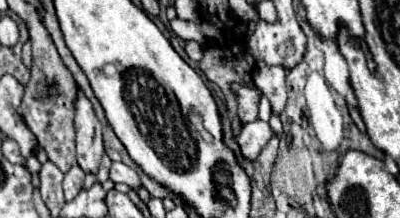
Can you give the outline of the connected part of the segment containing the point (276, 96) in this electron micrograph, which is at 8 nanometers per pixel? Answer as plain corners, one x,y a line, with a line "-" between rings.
267,63
255,65
257,73
253,73
255,87
267,95
271,101
271,107
275,113
281,113
287,101
287,89
285,89
285,69
283,67
267,67

